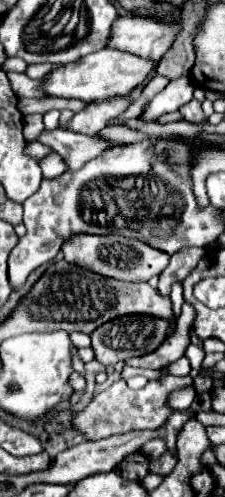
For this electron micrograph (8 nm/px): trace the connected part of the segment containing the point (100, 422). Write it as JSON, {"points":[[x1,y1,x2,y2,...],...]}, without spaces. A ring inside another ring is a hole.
{"points":[[165,376,161,382,149,382,141,390,131,390,125,380,117,380,105,392,97,394,91,400,91,404,75,416,73,424,89,440,99,440,99,438,107,438,111,434,123,434,123,432,129,432,129,430,145,430,145,428,153,430,153,428,161,426,167,420,167,416,171,414,171,408,165,406,167,394,175,388,189,386,189,384,193,384,191,376,183,376,183,378]]}

